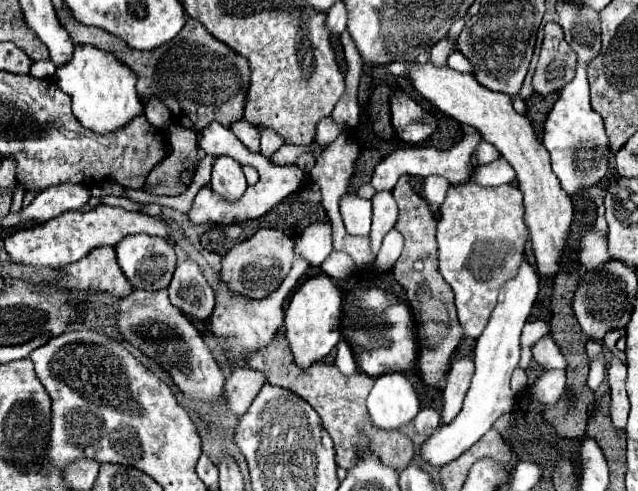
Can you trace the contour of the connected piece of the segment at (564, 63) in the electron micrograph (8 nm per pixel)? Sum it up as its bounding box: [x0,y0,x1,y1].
[533,24,575,94]

